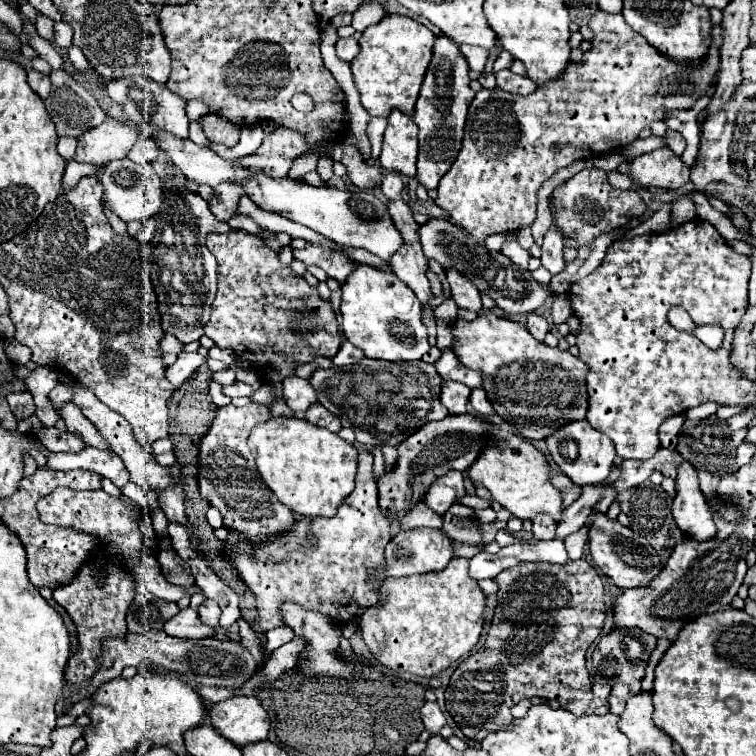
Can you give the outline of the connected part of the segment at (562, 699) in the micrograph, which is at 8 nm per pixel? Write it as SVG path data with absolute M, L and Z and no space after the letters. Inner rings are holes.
M576 560L576 572L568 570L568 564L534 564L534 562L522 562L516 568L504 570L494 578L498 584L498 606L496 612L502 614L504 622L492 622L490 632L486 636L486 644L472 656L468 656L450 676L450 684L446 688L446 710L458 724L458 728L464 732L468 740L482 742L486 734L506 730L512 724L512 706L518 704L524 698L542 696L550 700L558 700L564 710L570 710L574 716L582 714L606 714L610 712L608 700L596 698L592 694L592 682L590 674L584 666L586 662L586 650L588 646L598 638L604 626L606 618L606 604L604 604L604 584L600 580L600 574L586 562ZM518 656L522 658L518 664L506 664L500 668L484 670L482 662L484 658L510 658Z

